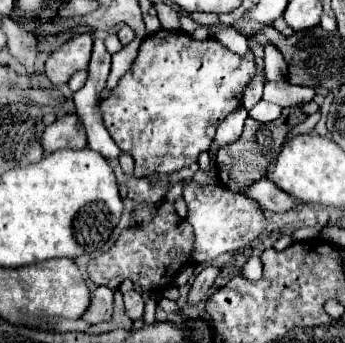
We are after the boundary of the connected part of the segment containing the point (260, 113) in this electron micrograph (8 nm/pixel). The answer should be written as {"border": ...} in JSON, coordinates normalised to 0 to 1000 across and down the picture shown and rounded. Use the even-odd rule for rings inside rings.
{"border":[[[748,297],[725,327],[719,327],[719,338],[725,344],[736,344],[736,350],[748,350],[757,362],[774,362],[803,347],[814,335],[814,315],[780,297]]]}

